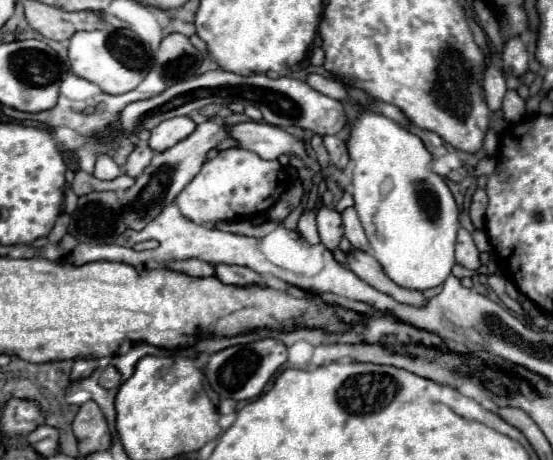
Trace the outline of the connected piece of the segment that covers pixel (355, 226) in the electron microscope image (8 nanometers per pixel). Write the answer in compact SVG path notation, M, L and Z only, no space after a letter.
M345 208L341 212L341 218L343 218L343 230L345 230L345 238L353 244L353 248L359 248L359 250L369 250L369 242L367 242L367 236L363 232L363 226L359 222L359 216L355 212L355 208Z

